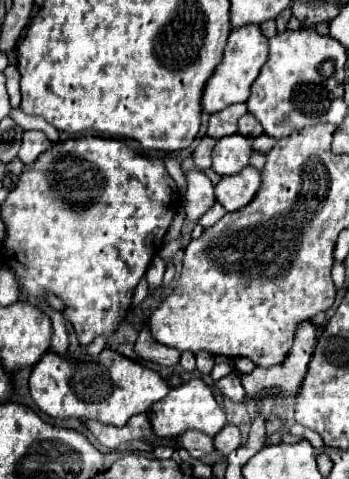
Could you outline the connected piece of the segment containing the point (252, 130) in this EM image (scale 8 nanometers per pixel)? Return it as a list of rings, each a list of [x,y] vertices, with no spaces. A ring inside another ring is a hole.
[[[247,113],[247,115],[243,115],[239,119],[239,131],[237,133],[243,135],[243,137],[251,137],[253,139],[253,137],[259,137],[263,133],[263,129],[259,127],[259,121],[253,119],[251,113]]]

